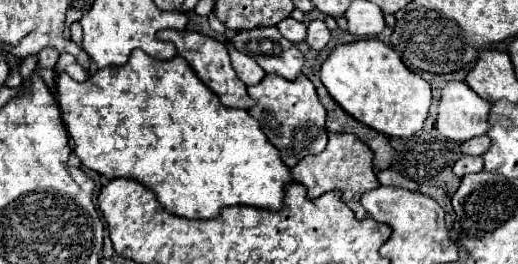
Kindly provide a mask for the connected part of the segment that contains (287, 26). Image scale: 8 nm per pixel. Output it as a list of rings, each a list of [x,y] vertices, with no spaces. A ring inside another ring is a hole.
[[[285,18],[285,20],[281,20],[279,24],[277,24],[277,28],[279,28],[279,32],[289,40],[289,42],[305,42],[305,38],[307,38],[307,28],[305,28],[305,24],[301,24],[301,22],[297,22],[297,20],[293,20],[293,18]]]

